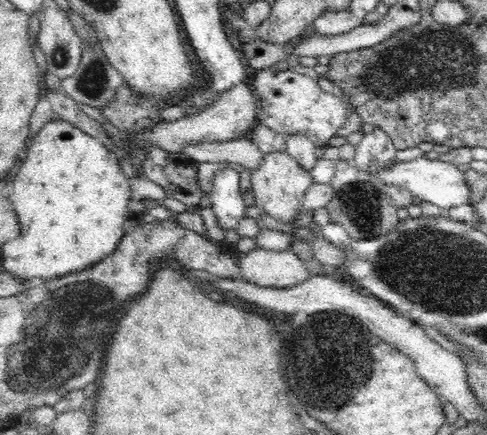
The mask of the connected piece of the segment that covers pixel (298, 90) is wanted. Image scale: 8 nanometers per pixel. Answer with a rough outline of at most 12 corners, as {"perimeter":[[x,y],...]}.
{"perimeter":[[268,67],[248,81],[260,124],[324,147],[349,106],[317,80]]}

